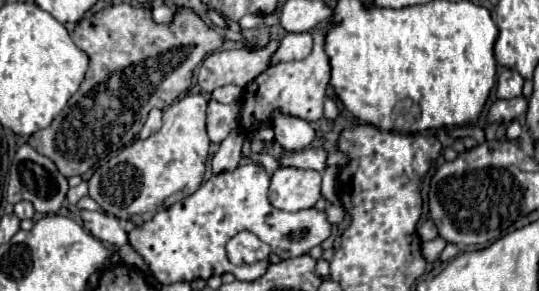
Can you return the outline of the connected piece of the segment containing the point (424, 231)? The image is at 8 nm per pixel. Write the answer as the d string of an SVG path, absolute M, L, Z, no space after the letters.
M431 220L421 224L417 229L417 233L422 242L432 240L438 236L437 228Z

